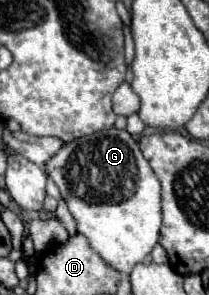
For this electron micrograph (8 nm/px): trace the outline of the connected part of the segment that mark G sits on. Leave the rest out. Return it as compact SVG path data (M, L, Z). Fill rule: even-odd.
M102 130L92 136L84 136L80 140L68 142L60 148L60 152L48 160L46 172L60 188L62 198L68 204L70 214L78 224L78 232L88 238L88 244L100 258L122 274L130 274L136 264L140 264L156 246L162 225L160 206L161 185L152 172L148 160L142 156L138 144L126 130Z

